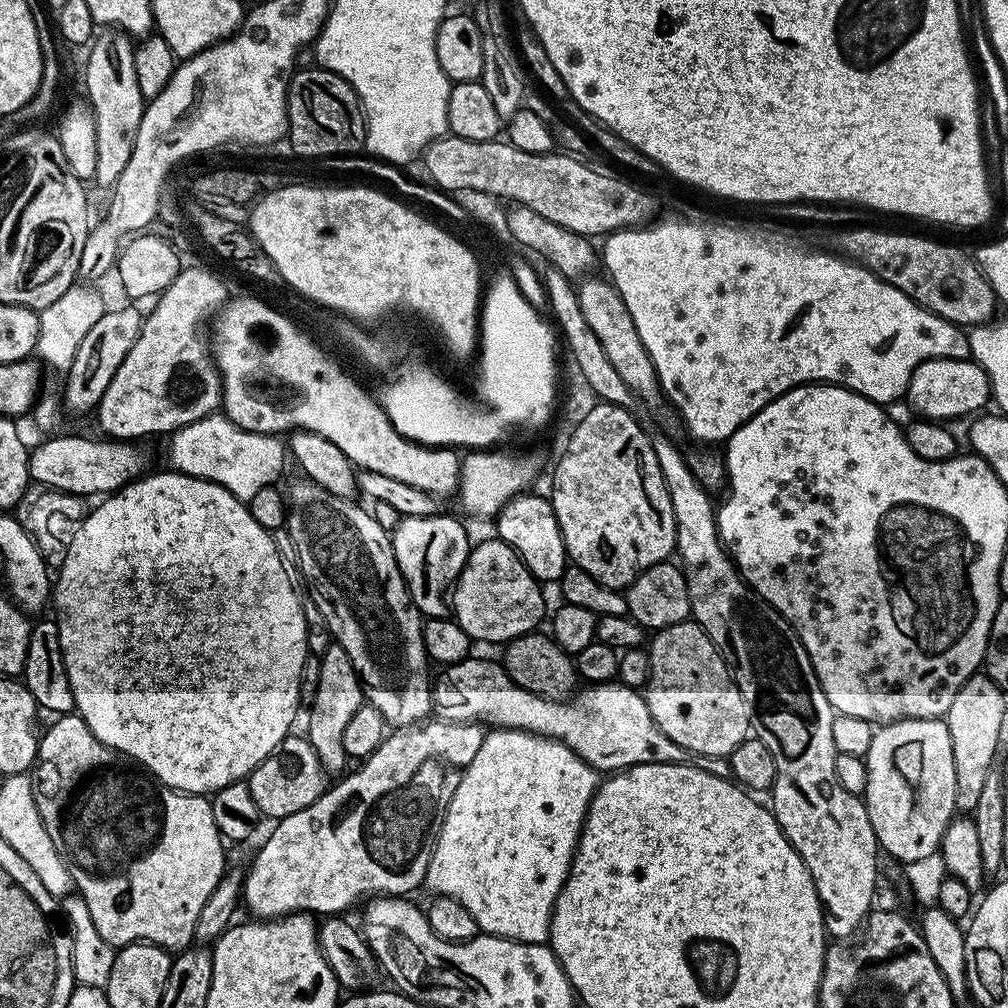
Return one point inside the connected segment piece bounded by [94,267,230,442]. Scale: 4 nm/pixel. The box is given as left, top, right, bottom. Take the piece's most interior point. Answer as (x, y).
(170, 378)

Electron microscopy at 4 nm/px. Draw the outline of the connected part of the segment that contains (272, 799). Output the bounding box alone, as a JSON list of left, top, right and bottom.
[246,735,326,821]

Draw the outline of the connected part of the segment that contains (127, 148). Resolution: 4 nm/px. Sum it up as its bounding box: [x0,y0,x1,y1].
[84,31,146,190]

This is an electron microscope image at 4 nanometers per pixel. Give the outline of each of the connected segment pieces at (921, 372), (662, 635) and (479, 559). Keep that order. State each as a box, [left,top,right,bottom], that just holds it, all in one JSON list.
[[906,359,991,420],[646,622,750,758],[450,538,544,646]]

